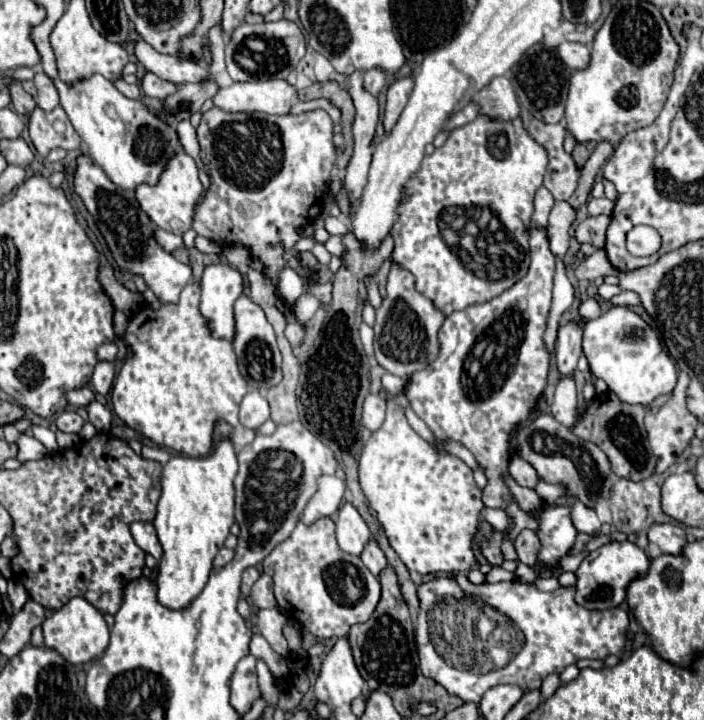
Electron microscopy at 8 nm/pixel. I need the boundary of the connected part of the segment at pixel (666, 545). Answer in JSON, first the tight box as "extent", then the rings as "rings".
{"extent":[649,524,687,556],"rings":[[[653,524],[649,528],[649,542],[655,542],[665,554],[679,556],[685,548],[687,534],[681,526],[675,524]]]}

